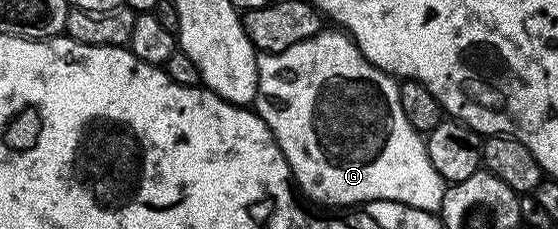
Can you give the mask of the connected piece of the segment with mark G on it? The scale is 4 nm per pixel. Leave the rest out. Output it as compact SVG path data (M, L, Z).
M323 31L312 39L304 39L304 43L296 43L296 47L288 47L288 51L264 53L258 58L258 96L256 112L264 119L266 126L274 132L284 159L288 159L290 172L298 186L311 201L319 202L327 207L357 207L365 201L395 201L413 209L422 209L426 213L441 210L442 200L448 188L447 182L432 167L432 159L428 159L428 151L423 134L417 133L408 123L408 115L404 115L404 107L400 107L399 82L389 73L380 71L356 47L356 43L345 32Z

